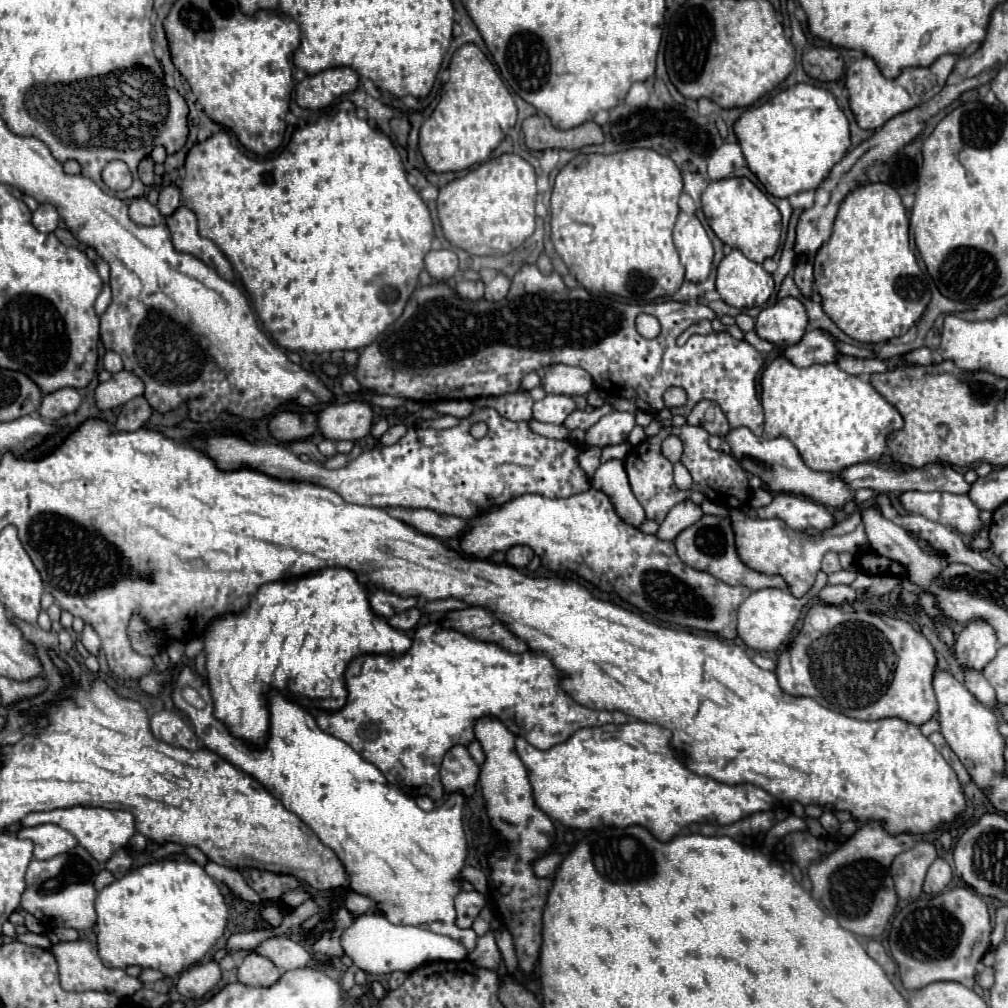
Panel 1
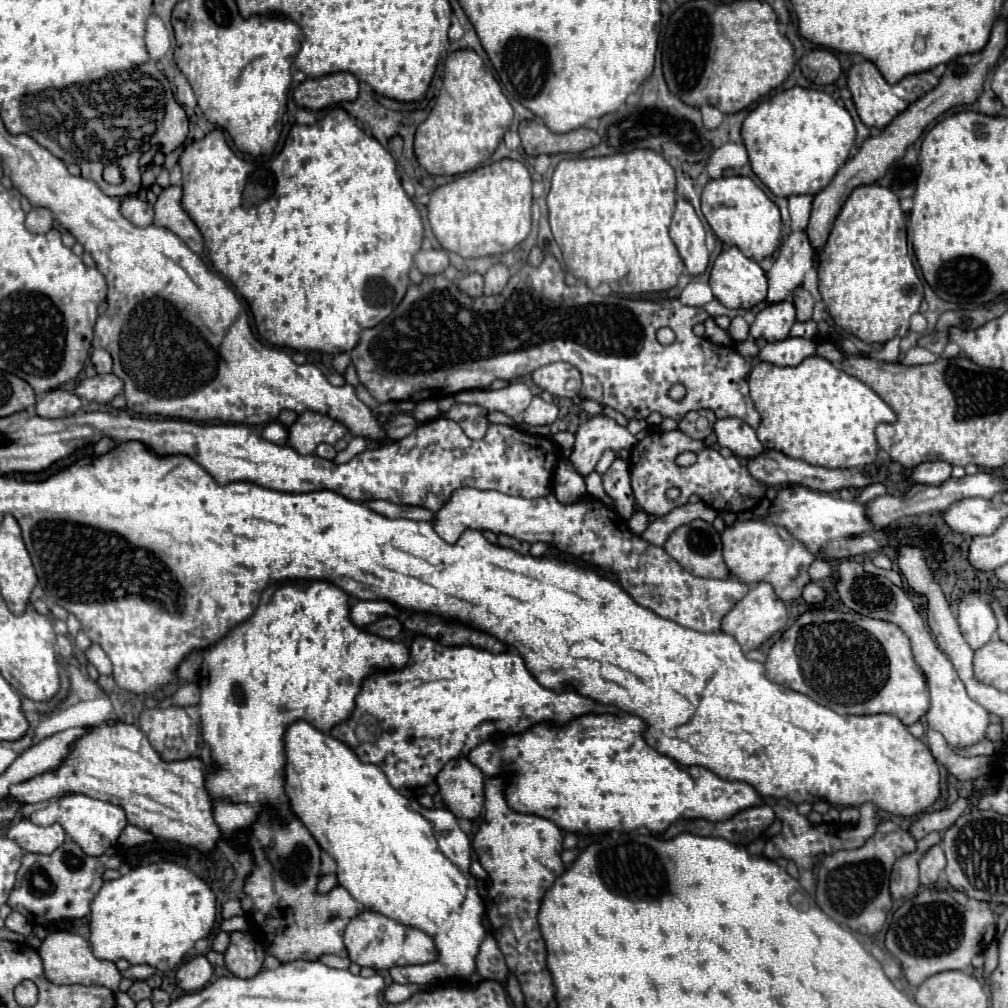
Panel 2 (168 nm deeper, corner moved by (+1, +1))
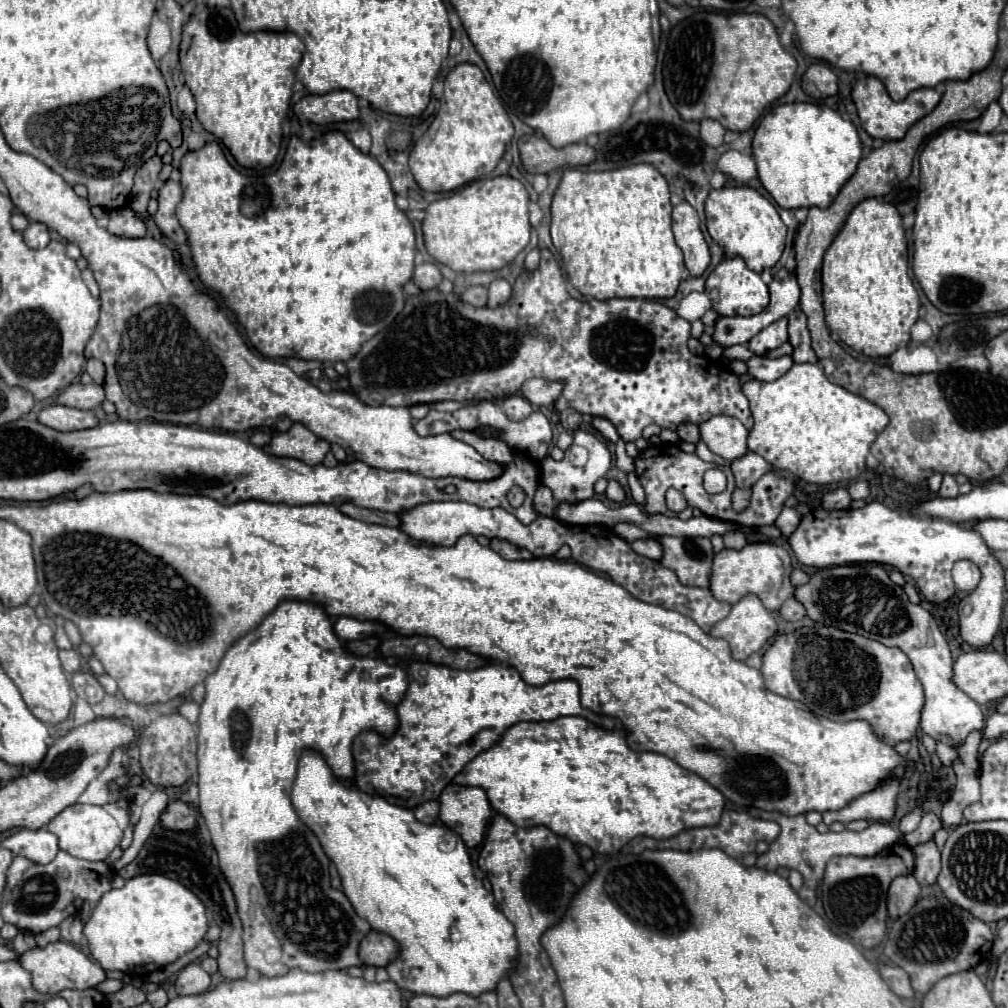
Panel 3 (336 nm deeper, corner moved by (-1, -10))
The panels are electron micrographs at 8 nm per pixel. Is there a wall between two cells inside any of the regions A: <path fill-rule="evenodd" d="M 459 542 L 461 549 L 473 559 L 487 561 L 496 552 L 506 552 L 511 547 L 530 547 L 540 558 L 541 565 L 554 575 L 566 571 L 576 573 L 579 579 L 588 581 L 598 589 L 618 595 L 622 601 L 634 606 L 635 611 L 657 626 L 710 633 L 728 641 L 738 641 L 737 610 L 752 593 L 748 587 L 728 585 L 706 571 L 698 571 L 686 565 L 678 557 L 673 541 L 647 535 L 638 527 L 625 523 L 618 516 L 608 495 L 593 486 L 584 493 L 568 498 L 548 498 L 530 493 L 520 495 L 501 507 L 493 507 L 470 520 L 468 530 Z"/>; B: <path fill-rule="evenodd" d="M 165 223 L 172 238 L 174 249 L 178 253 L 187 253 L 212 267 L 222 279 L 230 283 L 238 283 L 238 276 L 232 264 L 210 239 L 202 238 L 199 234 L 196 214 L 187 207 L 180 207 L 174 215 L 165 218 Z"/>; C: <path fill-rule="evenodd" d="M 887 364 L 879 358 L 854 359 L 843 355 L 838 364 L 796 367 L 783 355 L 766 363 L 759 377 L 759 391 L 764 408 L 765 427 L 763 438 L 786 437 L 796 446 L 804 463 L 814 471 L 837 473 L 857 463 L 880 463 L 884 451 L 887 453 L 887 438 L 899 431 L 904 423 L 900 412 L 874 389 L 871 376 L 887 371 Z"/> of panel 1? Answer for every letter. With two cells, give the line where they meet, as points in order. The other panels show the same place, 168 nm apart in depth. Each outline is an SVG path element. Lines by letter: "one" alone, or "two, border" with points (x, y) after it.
A: one
B: one
C: two, border (836, 366), (850, 374), (856, 374), (869, 379)

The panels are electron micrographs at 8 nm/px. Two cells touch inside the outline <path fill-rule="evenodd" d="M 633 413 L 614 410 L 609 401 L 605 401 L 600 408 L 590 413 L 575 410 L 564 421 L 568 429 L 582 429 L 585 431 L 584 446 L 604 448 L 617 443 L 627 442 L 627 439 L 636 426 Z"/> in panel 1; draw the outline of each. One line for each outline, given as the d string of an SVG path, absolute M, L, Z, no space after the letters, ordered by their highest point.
M605 401L604 405L601 405L600 408L595 408L590 413L580 410L575 410L571 415L568 415L568 418L564 421L564 426L568 427L568 429L582 429L583 431L587 431L590 429L592 425L595 425L601 417L604 417L607 413L611 413L614 410L612 404L609 401Z
M612 410L585 431L584 446L604 448L617 443L627 442L627 439L636 426L633 413Z

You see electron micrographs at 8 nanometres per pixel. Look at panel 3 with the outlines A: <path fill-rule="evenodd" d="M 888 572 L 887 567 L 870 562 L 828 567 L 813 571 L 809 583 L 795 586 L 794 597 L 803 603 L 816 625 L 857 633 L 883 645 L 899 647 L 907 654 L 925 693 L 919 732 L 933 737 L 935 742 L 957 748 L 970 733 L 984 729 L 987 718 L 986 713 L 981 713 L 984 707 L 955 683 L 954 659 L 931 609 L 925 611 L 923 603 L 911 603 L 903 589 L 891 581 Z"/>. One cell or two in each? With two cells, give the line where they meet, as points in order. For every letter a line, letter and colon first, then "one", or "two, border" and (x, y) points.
A: one

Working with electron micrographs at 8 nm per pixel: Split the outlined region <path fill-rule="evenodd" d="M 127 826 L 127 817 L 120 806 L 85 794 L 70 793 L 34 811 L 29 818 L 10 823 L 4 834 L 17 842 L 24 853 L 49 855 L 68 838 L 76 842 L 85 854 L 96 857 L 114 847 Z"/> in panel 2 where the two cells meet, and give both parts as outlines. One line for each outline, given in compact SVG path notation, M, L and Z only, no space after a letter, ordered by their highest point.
M70 793L64 798L47 804L45 808L34 811L29 816L29 821L44 827L50 824L60 824L65 830L66 837L72 842L76 842L85 854L93 857L101 856L109 848L114 847L121 832L128 826L127 817L120 806L76 793Z
M29 818L10 823L4 834L6 838L17 842L24 853L43 855L51 854L67 839L65 830L60 824L37 826L34 822L30 822Z

